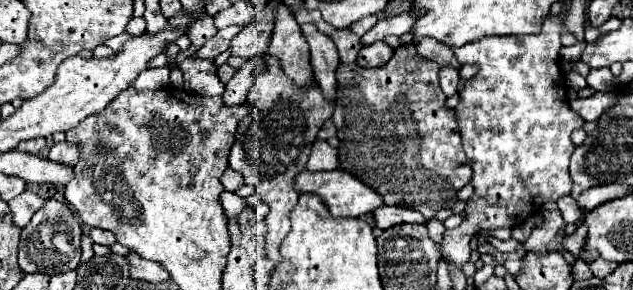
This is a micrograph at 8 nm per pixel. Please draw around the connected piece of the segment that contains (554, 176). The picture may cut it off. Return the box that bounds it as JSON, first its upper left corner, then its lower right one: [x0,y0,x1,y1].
[441,18,583,266]

